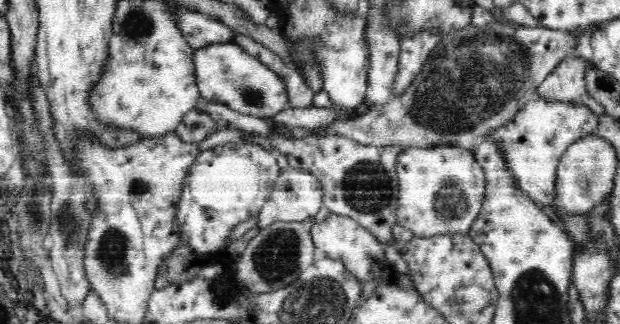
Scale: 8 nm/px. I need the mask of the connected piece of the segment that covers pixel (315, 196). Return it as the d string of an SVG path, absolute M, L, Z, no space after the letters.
M296 167L283 169L258 213L257 226L263 229L274 222L300 222L315 216L322 206L322 188L316 177Z

